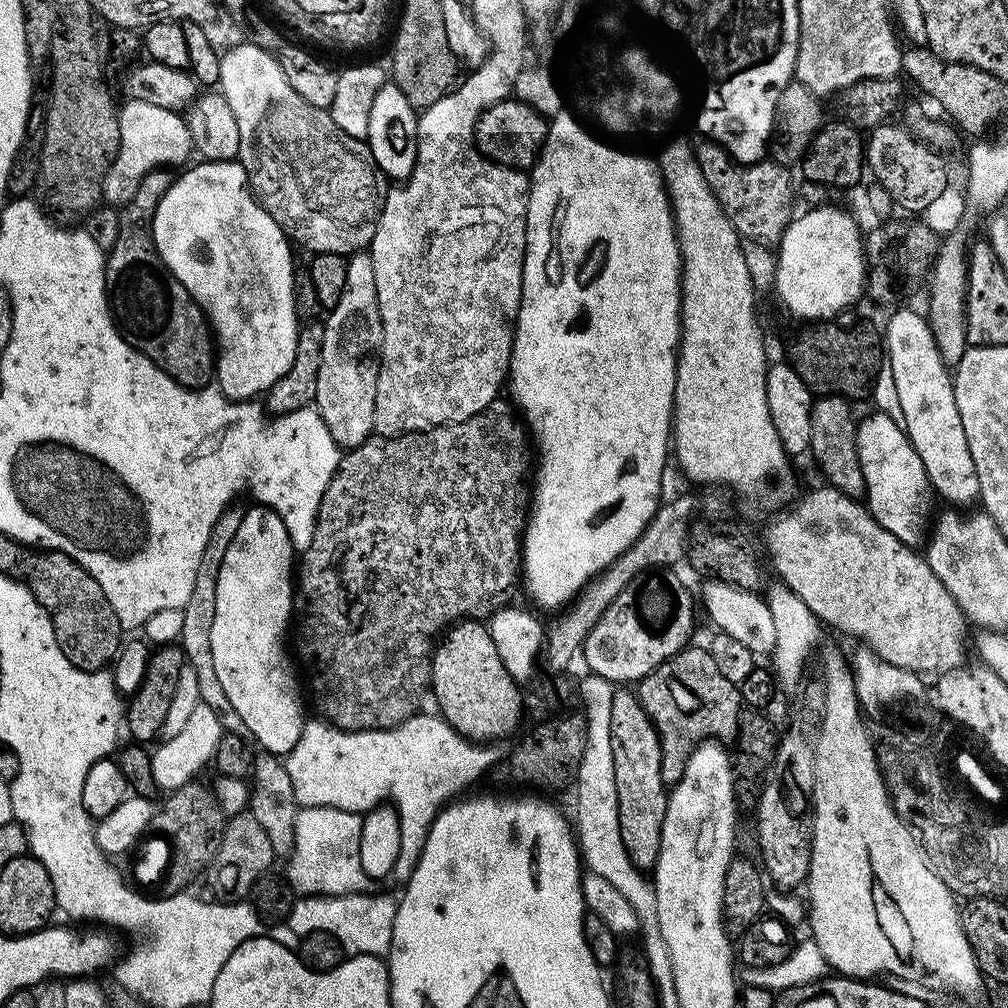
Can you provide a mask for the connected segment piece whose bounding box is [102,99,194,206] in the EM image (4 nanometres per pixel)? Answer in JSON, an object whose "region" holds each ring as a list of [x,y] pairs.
{"region":[[[129,99],[127,103],[121,103],[118,108],[120,145],[114,162],[108,167],[102,185],[102,200],[108,206],[123,206],[126,202],[130,202],[130,198],[134,198],[134,190],[138,190],[142,178],[146,178],[148,172],[153,172],[156,168],[180,164],[188,155],[193,155],[194,152],[192,135],[185,117],[179,111],[163,108],[162,106],[150,106],[150,102],[142,102],[141,100]]]}

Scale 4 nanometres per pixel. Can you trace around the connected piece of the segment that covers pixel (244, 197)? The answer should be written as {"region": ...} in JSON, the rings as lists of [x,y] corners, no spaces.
{"region":[[[239,159],[204,160],[199,163],[194,165],[189,172],[184,172],[181,176],[177,175],[173,179],[170,190],[166,190],[162,202],[158,202],[158,210],[152,219],[152,237],[154,246],[158,250],[162,262],[170,270],[170,274],[174,278],[178,278],[178,282],[182,282],[182,286],[186,286],[186,290],[194,298],[194,302],[198,302],[198,306],[210,321],[210,327],[214,333],[214,344],[218,349],[214,356],[215,383],[220,391],[225,396],[229,396],[231,400],[251,401],[259,392],[259,396],[267,393],[269,388],[290,370],[291,363],[294,362],[295,346],[300,332],[294,306],[294,278],[292,277],[294,271],[292,251],[294,248],[284,231],[274,222],[274,218],[270,218],[268,211],[253,196],[251,188],[248,187],[248,175],[244,167],[240,165]]]}

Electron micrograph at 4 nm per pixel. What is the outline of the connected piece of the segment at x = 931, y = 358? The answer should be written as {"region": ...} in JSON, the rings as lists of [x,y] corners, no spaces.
{"region":[[[899,308],[882,328],[882,339],[905,418],[903,429],[914,450],[918,450],[922,466],[926,466],[933,493],[939,499],[941,496],[949,500],[952,503],[949,505],[964,506],[960,504],[968,504],[979,497],[980,487],[974,458],[970,458],[970,446],[966,446],[966,430],[962,430],[958,402],[954,402],[953,373],[938,354],[927,319],[912,308]]]}

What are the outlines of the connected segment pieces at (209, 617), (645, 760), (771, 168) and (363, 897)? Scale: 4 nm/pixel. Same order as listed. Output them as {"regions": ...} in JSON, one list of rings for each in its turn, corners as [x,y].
{"regions":[[[[238,504],[229,505],[219,516],[218,522],[214,524],[214,528],[210,532],[210,540],[203,550],[202,559],[198,564],[197,577],[194,580],[193,593],[186,606],[181,609],[183,614],[182,634],[180,635],[178,644],[182,648],[185,661],[191,666],[197,675],[198,690],[201,703],[210,706],[210,710],[214,710],[220,715],[221,725],[231,735],[248,736],[248,727],[246,722],[242,722],[242,718],[238,718],[238,710],[234,710],[234,706],[230,706],[230,698],[226,695],[226,690],[215,673],[214,656],[211,653],[210,633],[213,629],[215,617],[215,599],[217,597],[218,572],[221,570],[222,559],[226,556],[226,549],[230,546],[231,539],[234,538],[235,531],[242,524],[245,509],[238,507]]],[[[616,690],[612,693],[612,705],[610,706],[610,750],[614,754],[614,786],[618,786],[618,826],[622,834],[622,842],[626,846],[626,854],[634,861],[637,868],[641,870],[655,869],[656,859],[660,853],[660,843],[662,842],[662,822],[666,818],[666,806],[668,805],[668,792],[662,782],[662,746],[660,745],[660,735],[658,730],[652,725],[652,720],[646,714],[646,710],[640,705],[639,695],[632,690]]],[[[700,138],[700,141],[695,141],[693,152],[695,160],[702,170],[702,178],[706,178],[710,190],[714,190],[714,194],[718,198],[726,218],[730,218],[734,230],[739,232],[745,241],[753,240],[756,244],[779,245],[782,234],[794,219],[794,211],[792,212],[792,176],[788,173],[791,171],[785,165],[777,164],[771,158],[758,160],[755,164],[742,164],[739,160],[734,160],[722,145],[707,138]]],[[[374,892],[354,895],[300,896],[286,917],[286,927],[301,938],[312,932],[330,933],[348,956],[383,957],[392,947],[397,899]]]]}

